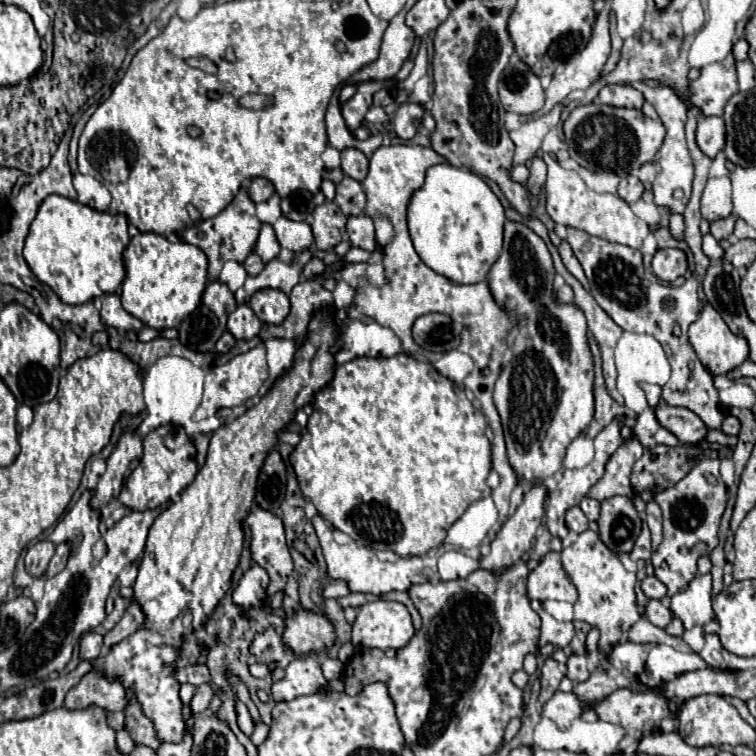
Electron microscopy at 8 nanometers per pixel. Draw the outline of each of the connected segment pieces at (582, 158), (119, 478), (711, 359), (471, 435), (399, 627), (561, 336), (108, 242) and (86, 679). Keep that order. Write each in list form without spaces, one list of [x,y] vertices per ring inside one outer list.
[[[580,105],[576,107],[564,123],[566,145],[570,157],[584,169],[594,173],[610,171],[620,177],[632,173],[640,165],[654,159],[656,151],[664,141],[664,125],[650,117],[644,117],[638,109],[618,109],[608,105]]]
[[[124,433],[112,451],[112,455],[106,459],[106,473],[100,477],[98,487],[92,495],[92,509],[100,511],[110,503],[110,499],[120,495],[122,485],[126,483],[128,475],[136,465],[140,463],[142,457],[142,439],[136,433]]]
[[[706,305],[690,325],[688,339],[712,375],[726,375],[748,359],[748,341],[734,335],[712,305]]]
[[[400,353],[396,357],[356,357],[344,365],[340,365],[334,371],[332,381],[320,389],[314,395],[312,401],[312,415],[308,419],[306,431],[302,433],[300,443],[294,447],[290,453],[290,463],[296,471],[296,479],[300,485],[300,493],[314,503],[318,513],[334,527],[340,529],[342,533],[350,535],[358,545],[364,545],[372,551],[394,551],[400,557],[408,555],[424,555],[430,549],[436,549],[444,543],[444,537],[452,523],[478,499],[484,499],[490,495],[490,487],[486,485],[486,477],[490,473],[490,441],[486,439],[486,417],[482,411],[474,409],[472,401],[466,397],[464,389],[458,387],[454,381],[448,377],[440,375],[432,363],[428,361],[416,361],[406,353]]]
[[[372,601],[358,609],[358,617],[352,625],[354,647],[376,649],[402,649],[414,637],[412,617],[402,603],[396,601]]]
[[[506,221],[504,249],[488,273],[488,285],[494,299],[514,319],[528,317],[528,325],[520,329],[512,347],[514,355],[496,381],[494,403],[502,417],[508,461],[516,471],[518,481],[530,485],[544,483],[562,467],[566,447],[588,427],[594,415],[594,397],[592,397],[594,369],[592,369],[592,353],[586,345],[586,319],[582,311],[578,311],[574,305],[558,305],[552,299],[554,273],[556,271],[552,267],[552,257],[544,241],[534,231],[530,231],[524,223]]]
[[[50,195],[44,199],[44,203],[38,209],[36,219],[32,221],[30,233],[26,237],[24,245],[24,259],[32,273],[46,285],[52,287],[52,291],[70,305],[80,305],[86,301],[92,301],[94,297],[102,297],[106,293],[114,293],[124,277],[124,259],[122,253],[130,241],[128,235],[128,219],[122,213],[106,213],[106,211],[96,211],[88,205],[82,205],[78,201],[72,201],[62,195]]]
[[[92,669],[78,681],[78,685],[68,691],[64,705],[68,709],[86,709],[90,705],[98,705],[108,711],[120,711],[126,705],[124,685]]]

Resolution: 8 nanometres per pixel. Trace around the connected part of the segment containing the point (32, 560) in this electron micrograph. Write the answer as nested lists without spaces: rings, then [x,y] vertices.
[[[38,541],[36,545],[32,545],[26,553],[26,571],[32,577],[40,577],[46,571],[46,565],[50,561],[50,557],[54,555],[54,543],[50,541]]]

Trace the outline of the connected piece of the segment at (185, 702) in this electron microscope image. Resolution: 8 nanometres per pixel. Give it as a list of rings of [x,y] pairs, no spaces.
[[[182,685],[180,687],[180,699],[182,699],[182,717],[184,717],[184,721],[188,721],[190,719],[190,715],[192,715],[192,711],[190,711],[190,701],[192,701],[192,697],[196,695],[196,687],[194,685]]]

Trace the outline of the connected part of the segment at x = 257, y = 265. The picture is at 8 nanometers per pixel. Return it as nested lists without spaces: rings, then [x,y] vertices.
[[[250,253],[242,265],[244,265],[248,275],[256,275],[256,273],[260,273],[264,269],[264,261],[256,253]]]

